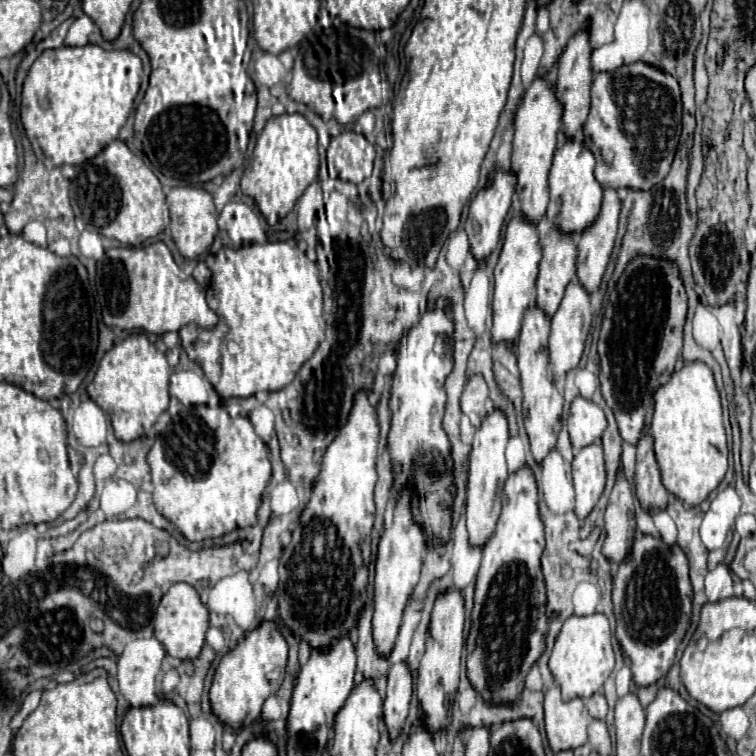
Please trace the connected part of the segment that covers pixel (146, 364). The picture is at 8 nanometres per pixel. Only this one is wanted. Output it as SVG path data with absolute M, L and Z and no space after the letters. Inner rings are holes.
M132 334L104 354L96 376L88 386L88 394L100 408L104 408L104 412L108 412L116 438L128 444L150 434L158 416L168 408L170 374L172 368L166 356L158 352L144 334Z

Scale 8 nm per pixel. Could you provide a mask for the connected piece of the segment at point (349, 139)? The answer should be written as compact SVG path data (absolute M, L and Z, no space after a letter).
M342 132L328 146L328 162L334 164L338 178L358 184L372 174L374 146L356 132Z

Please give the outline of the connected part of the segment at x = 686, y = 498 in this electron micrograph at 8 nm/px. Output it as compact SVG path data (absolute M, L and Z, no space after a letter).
M702 362L684 364L680 372L674 372L672 378L656 390L654 400L656 404L654 404L650 432L654 438L654 452L660 466L662 484L670 494L674 494L684 504L698 506L722 482L728 468L728 446L726 446L726 432L722 424L722 406L720 406L720 394L716 390L712 370Z

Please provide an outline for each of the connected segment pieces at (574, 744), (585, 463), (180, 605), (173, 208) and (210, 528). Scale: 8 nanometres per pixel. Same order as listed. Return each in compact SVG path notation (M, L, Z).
M554 686L544 696L544 722L546 722L546 738L552 748L552 752L562 752L564 748L574 750L586 742L586 722L590 724L590 716L586 716L586 708L580 698L574 698L570 702L564 702L560 698L560 688Z
M590 444L574 456L572 478L576 490L574 512L580 520L584 520L592 512L606 484L605 461L600 444Z
M174 584L164 594L164 598L160 600L160 606L156 610L156 618L154 618L156 640L160 640L160 644L164 644L166 654L170 654L172 658L194 660L204 646L206 630L208 630L208 610L200 602L196 588L192 588L190 584Z
M178 186L172 188L166 196L166 204L170 208L170 230L172 230L172 238L176 248L180 250L180 254L184 258L198 258L202 256L214 242L214 236L218 232L218 224L216 224L216 208L214 208L214 200L212 196L202 190L202 188L194 188L194 186Z
M194 406L182 408L174 418L172 428L154 440L148 452L148 464L154 486L154 504L158 512L178 528L188 542L202 542L230 534L236 528L256 524L256 512L262 502L262 494L272 478L272 466L268 460L268 446L256 434L248 418L230 418L224 406L208 408Z

